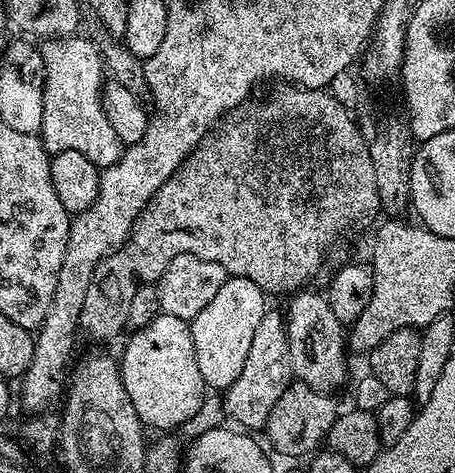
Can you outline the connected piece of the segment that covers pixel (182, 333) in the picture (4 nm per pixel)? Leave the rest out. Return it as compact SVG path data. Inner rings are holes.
M160 313L151 324L142 330L130 333L129 343L125 351L119 354L119 365L123 376L123 388L127 388L127 396L131 396L131 404L135 404L135 412L146 427L154 426L157 432L173 432L181 427L203 404L207 387L203 376L199 376L199 364L195 360L195 340L191 336L191 325L181 318Z

